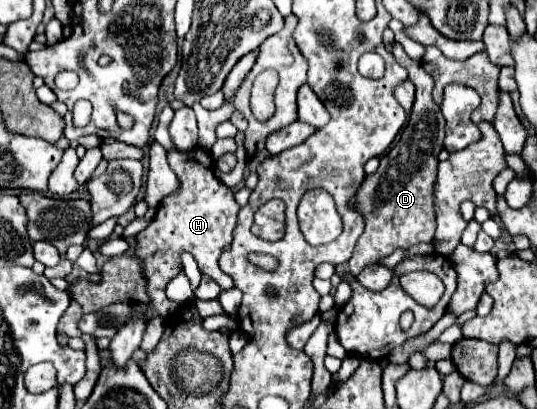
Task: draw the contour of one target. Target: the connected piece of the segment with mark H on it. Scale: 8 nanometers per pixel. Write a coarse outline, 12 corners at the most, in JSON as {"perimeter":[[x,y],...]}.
{"perimeter":[[167,150],[181,190],[137,234],[149,308],[179,308],[165,288],[183,252],[233,286],[217,260],[241,208],[211,152]]}

